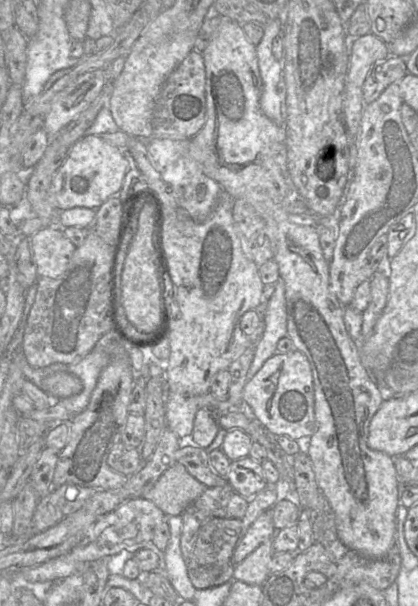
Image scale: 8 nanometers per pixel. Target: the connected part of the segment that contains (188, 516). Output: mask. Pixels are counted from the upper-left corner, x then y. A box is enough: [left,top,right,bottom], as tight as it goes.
[180,483,247,562]

